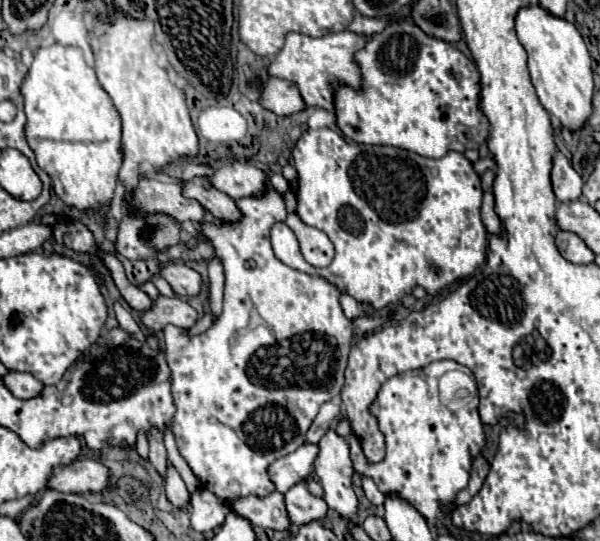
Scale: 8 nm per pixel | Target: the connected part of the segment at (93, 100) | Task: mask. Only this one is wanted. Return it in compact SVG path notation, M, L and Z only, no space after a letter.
M54 43L52 47L42 47L34 55L34 63L28 71L26 81L22 83L24 107L26 107L26 137L36 153L38 167L48 173L52 179L54 193L64 201L66 207L88 213L92 211L96 219L106 219L110 203L114 199L118 169L122 163L120 147L120 115L114 109L108 93L100 87L94 69L90 69L78 47L62 47Z

